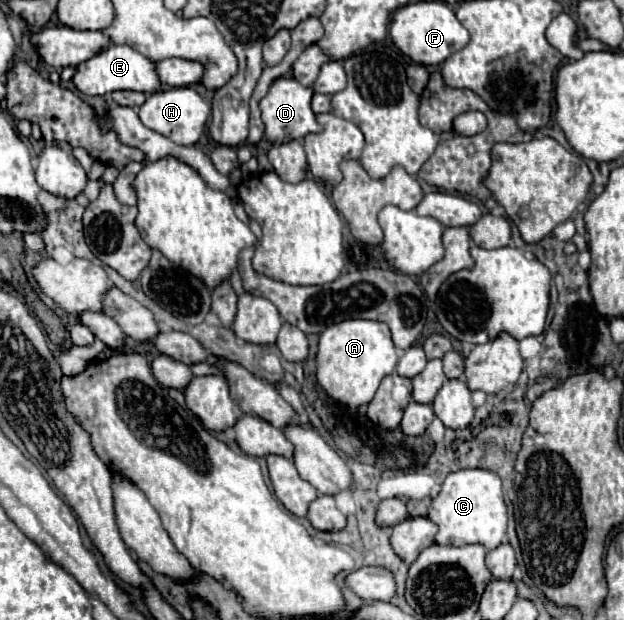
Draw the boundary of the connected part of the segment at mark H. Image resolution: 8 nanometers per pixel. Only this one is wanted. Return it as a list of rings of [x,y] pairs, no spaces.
[[[202,85],[178,88],[166,88],[162,92],[150,94],[146,102],[138,108],[138,116],[150,130],[170,138],[176,144],[192,146],[199,141],[206,127],[206,120],[211,114],[213,91],[206,90]]]

